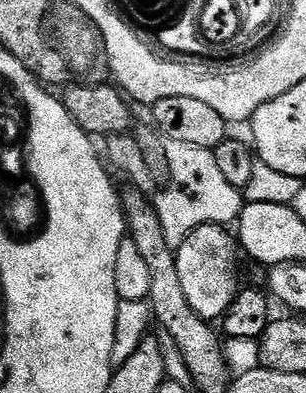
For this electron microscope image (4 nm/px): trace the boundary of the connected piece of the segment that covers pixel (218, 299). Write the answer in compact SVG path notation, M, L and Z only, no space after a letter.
M200 226L195 228L195 232L191 232L191 236L187 236L187 240L183 240L183 244L175 253L179 280L183 284L183 293L187 295L187 304L195 308L200 318L206 320L224 318L239 289L237 283L239 246L234 235L223 226Z

